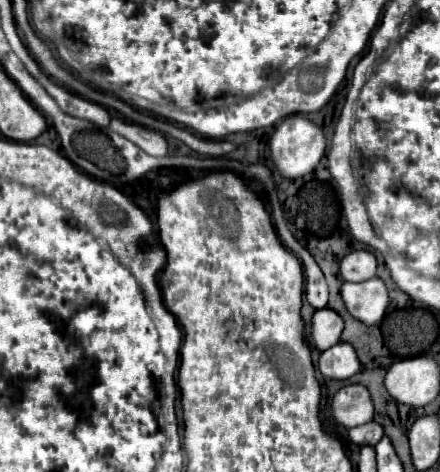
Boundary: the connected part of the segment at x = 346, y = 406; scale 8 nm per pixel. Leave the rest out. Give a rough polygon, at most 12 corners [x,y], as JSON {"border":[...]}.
{"border":[[362,384],[342,386],[332,398],[332,418],[354,428],[374,418]]}

